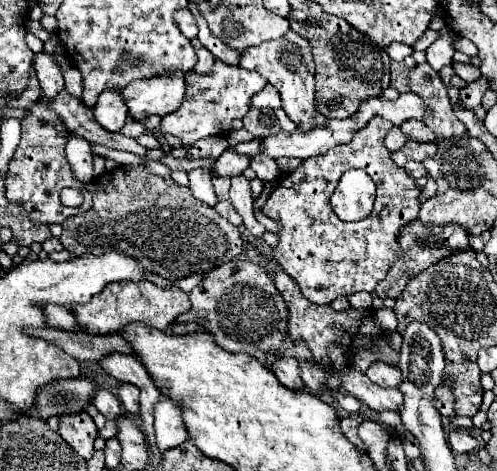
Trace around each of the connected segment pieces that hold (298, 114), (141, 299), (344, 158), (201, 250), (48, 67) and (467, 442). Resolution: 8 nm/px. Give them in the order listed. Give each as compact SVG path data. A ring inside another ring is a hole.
M288 30L280 40L262 42L260 46L250 46L240 54L240 68L254 70L260 76L264 76L282 98L282 108L286 116L296 124L300 132L310 132L316 126L326 124L324 116L318 116L314 108L314 62L312 62L312 50L306 38L300 34Z
M114 282L106 286L100 294L96 294L90 302L74 306L74 316L84 334L116 334L124 326L132 322L142 322L146 326L154 326L156 330L164 330L176 316L190 310L188 294L180 288L158 288L152 282Z
M374 116L362 132L354 134L350 144L340 144L328 154L304 160L296 170L282 172L262 206L262 212L280 224L276 232L278 246L272 248L272 256L314 304L330 304L338 296L350 296L362 290L374 292L394 260L404 256L398 244L398 232L418 218L422 188L416 184L416 178L406 176L406 170L390 160L390 152L384 146L384 136L390 128L394 124L386 124L386 120ZM348 168L366 170L378 190L372 214L358 222L342 222L330 206L330 196Z
M116 166L114 170L86 184L86 190L94 198L92 208L84 214L76 214L62 222L64 232L60 236L60 242L72 256L80 254L98 256L104 254L106 250L120 250L136 258L150 272L156 272L158 276L170 282L176 282L194 272L210 272L212 268L234 260L242 252L240 232L234 224L222 218L214 208L196 202L190 188L178 186L174 180L164 180L144 168Z
M40 52L34 60L34 70L42 86L42 100L52 100L64 88L64 76L54 60L54 54Z
M453 430L449 433L449 444L453 452L462 454L478 448L478 443L469 434Z

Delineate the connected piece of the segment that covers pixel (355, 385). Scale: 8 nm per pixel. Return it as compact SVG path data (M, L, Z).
M354 368L342 370L342 388L374 412L400 412L402 408L402 392L398 388L380 388L372 384L366 374L356 372Z

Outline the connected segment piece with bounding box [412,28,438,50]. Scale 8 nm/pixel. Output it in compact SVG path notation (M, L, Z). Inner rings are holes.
M428 28L428 30L422 34L422 38L420 38L412 48L414 48L414 50L426 50L436 38L438 38L438 32L432 30L432 28Z

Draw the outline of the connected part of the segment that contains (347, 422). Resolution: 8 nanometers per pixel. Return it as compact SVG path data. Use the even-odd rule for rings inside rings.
M352 414L352 416L342 416L342 422L340 422L342 432L348 436L348 440L350 440L358 450L364 450L364 444L360 442L360 438L358 438L358 434L356 434L356 426L358 426L362 420L366 420L362 414Z

